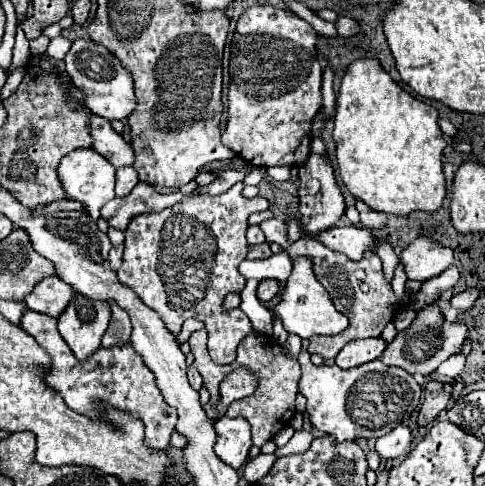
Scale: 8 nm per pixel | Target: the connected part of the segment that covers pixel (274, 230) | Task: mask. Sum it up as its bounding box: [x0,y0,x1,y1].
[260,218,400,360]

